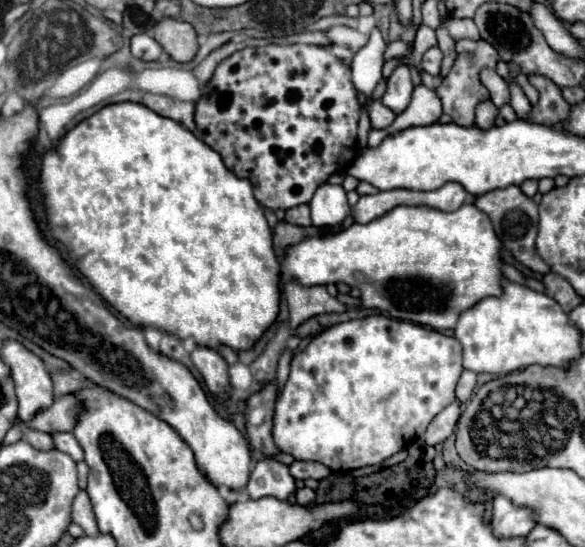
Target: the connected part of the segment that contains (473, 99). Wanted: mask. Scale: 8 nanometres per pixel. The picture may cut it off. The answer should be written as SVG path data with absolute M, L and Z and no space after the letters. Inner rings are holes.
M462 40L456 42L456 52L458 60L454 62L450 74L442 80L438 86L440 90L440 100L444 104L444 112L460 126L472 126L474 124L474 108L478 102L488 100L488 90L480 84L480 68L496 68L496 62L500 60L498 52L494 46L488 42L472 42L472 40Z

